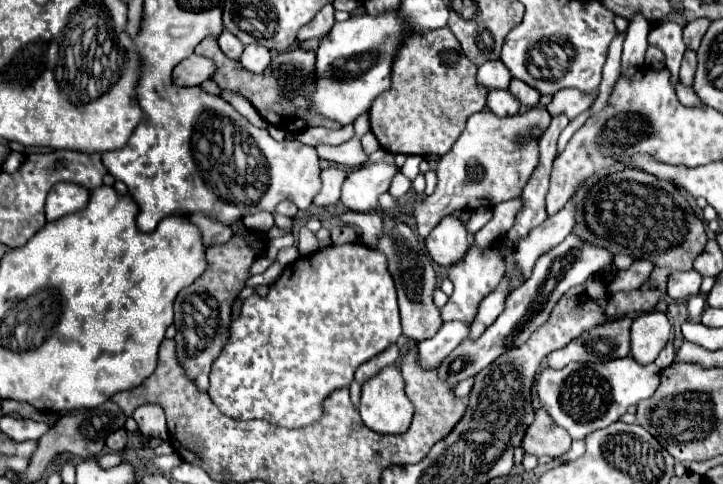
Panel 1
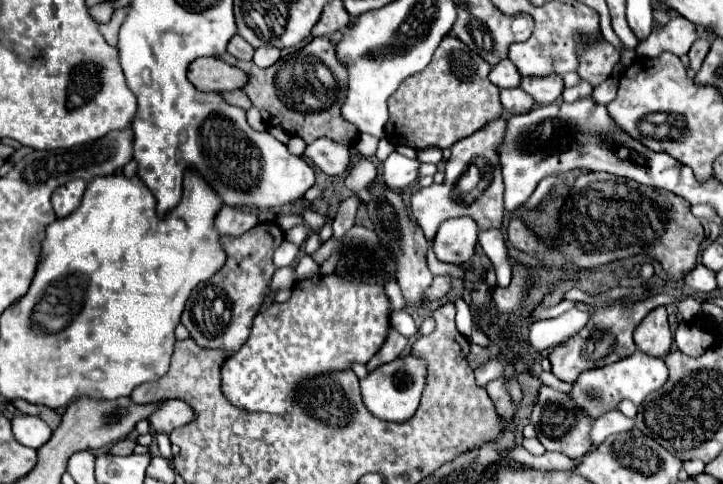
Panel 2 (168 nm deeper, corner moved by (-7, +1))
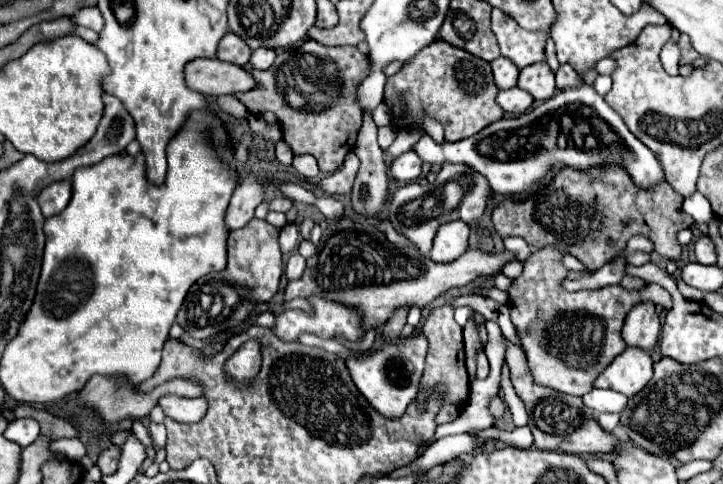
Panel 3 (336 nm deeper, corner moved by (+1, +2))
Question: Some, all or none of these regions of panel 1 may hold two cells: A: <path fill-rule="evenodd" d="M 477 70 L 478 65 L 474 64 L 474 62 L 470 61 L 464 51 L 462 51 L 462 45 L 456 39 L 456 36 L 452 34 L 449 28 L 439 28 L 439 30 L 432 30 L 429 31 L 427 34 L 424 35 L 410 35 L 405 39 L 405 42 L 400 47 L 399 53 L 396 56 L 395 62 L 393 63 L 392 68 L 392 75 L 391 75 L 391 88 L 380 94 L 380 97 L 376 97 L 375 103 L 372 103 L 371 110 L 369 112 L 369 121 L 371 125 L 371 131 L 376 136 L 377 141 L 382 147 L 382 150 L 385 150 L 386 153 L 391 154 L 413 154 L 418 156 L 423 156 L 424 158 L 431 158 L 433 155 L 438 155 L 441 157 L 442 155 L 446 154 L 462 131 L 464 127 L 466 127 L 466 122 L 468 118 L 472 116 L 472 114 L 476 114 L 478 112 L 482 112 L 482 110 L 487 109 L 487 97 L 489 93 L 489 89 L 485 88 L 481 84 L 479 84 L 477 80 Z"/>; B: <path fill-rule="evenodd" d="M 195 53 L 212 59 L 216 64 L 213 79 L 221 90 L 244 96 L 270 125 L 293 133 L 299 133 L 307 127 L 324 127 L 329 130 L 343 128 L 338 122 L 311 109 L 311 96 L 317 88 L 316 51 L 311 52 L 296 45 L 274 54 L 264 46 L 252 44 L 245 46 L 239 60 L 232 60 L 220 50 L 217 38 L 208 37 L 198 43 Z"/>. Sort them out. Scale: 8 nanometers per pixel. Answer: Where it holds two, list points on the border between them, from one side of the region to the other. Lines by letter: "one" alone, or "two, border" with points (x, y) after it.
A: one
B: two, border (274, 54), (263, 70), (257, 73), (246, 69), (239, 60)

